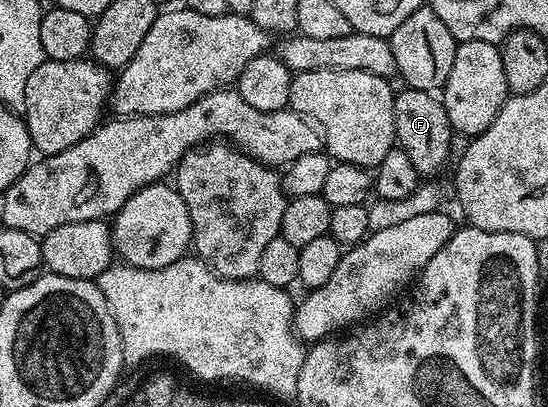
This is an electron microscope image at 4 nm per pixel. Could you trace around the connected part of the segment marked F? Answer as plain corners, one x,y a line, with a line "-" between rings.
405,86
404,91
395,92
392,104
394,105
394,129
396,143
410,157
414,169
422,177
432,177
435,171
440,171
447,165
452,155
453,130
450,117
446,117
443,102
431,91
419,91

